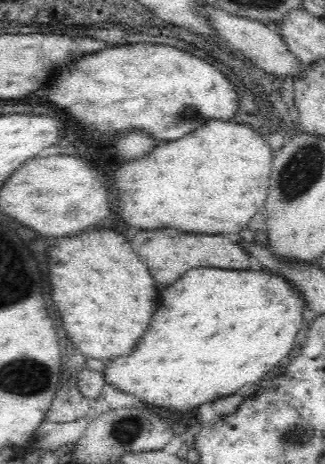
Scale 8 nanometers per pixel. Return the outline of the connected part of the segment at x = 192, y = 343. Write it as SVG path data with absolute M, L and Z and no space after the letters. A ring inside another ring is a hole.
M193 268L180 278L161 294L153 320L147 332L139 338L133 354L105 362L101 372L105 384L134 394L142 400L141 403L151 407L158 406L172 412L197 411L221 396L237 393L245 384L257 385L294 350L306 307L303 307L305 302L301 293L284 277L227 268Z

